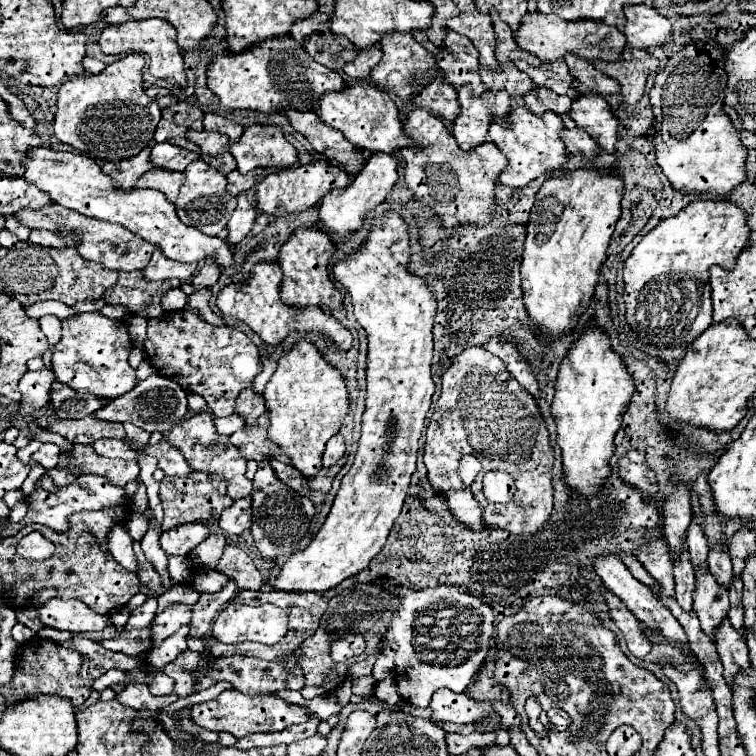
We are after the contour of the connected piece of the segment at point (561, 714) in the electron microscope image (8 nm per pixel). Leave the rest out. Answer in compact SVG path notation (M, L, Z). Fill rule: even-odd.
M553 708L548 711L548 717L550 720L551 727L559 730L565 731L571 725L571 718L570 716L559 708Z

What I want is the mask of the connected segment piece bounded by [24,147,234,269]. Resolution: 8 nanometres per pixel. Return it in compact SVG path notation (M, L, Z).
M38 147L38 149L28 151L28 157L24 159L24 163L26 163L24 179L34 183L38 189L46 191L54 199L54 203L74 209L86 217L124 225L132 233L138 233L142 239L158 245L162 253L174 261L200 263L206 257L216 257L216 261L224 269L234 265L232 249L230 245L226 245L226 241L204 235L202 231L184 225L178 219L174 205L160 191L154 191L154 189L122 191L114 187L114 179L110 179L100 169L98 161L92 157L66 153L66 151L52 151L48 147Z

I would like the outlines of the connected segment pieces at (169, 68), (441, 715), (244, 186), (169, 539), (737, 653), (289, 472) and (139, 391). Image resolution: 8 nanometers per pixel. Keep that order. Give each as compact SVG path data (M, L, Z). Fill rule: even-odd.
M154 17L154 19L126 21L126 23L120 23L120 25L106 25L102 29L98 45L100 45L100 49L106 55L120 55L120 53L142 53L142 55L148 55L154 77L158 77L158 79L172 77L180 87L186 85L184 61L182 61L180 47L176 43L176 31L174 31L174 27L170 23L166 23L162 19Z
M440 689L432 697L432 721L454 721L454 723L472 723L484 715L490 715L490 721L500 723L500 715L490 703L480 703L468 699L464 693L452 693L450 689Z
M254 169L254 171L250 171L250 173L246 173L246 175L242 175L240 171L234 171L234 173L230 173L228 175L228 193L230 195L238 195L238 193L242 193L242 191L248 191L250 187L254 187L256 185L256 179L260 179L260 175L264 175L264 169Z
M188 523L182 527L174 527L164 531L160 537L160 545L166 555L186 555L196 545L200 545L210 535L208 525L202 523Z
M726 617L726 623L722 623L722 627L718 627L716 647L718 647L718 655L722 659L722 665L724 665L724 677L732 687L734 675L738 671L748 669L750 661L748 661L746 641L742 639L742 635L738 631L734 631L728 617Z
M272 459L270 463L272 463L278 479L282 479L288 487L292 487L292 489L296 489L296 491L300 491L300 489L304 487L304 481L306 481L304 475L298 475L298 471L294 471L292 465L282 463L282 461L276 461L276 459Z
M154 371L148 379L140 381L130 393L124 393L122 397L112 399L102 411L96 411L94 415L98 419L110 419L110 421L120 421L120 423L130 421L148 433L154 433L154 431L166 433L178 421L182 421L186 417L186 409L188 409L186 391L178 383L174 383L174 379Z

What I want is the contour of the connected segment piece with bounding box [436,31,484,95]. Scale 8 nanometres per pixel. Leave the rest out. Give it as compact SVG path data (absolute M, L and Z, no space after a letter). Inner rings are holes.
M448 31L436 55L436 61L438 61L438 67L442 67L444 71L444 79L450 81L454 87L470 83L476 95L484 91L484 85L478 75L478 67L480 67L478 51L466 37L454 31ZM444 45L446 45L446 51L444 51Z

